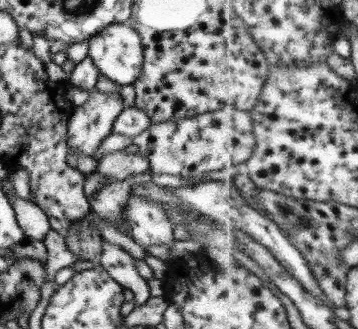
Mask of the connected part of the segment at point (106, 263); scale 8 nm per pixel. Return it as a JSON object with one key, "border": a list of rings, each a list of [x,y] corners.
{"border":[[[103,240],[99,264],[124,289],[132,290],[137,306],[151,297],[147,280],[143,279],[135,269],[135,259],[120,245]]]}

